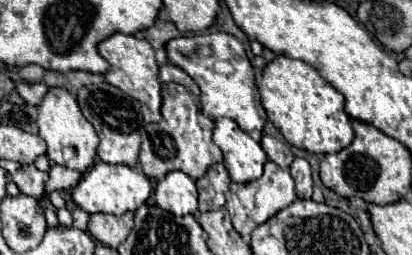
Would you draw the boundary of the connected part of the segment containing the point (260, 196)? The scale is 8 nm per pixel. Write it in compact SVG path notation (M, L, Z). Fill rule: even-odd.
M274 162L264 164L264 174L248 184L230 184L230 190L226 194L226 208L232 216L232 224L238 234L248 236L252 230L260 224L264 224L268 218L272 218L276 212L280 212L284 206L292 204L296 200L296 190L294 190L294 180L288 174L288 170L282 170Z

